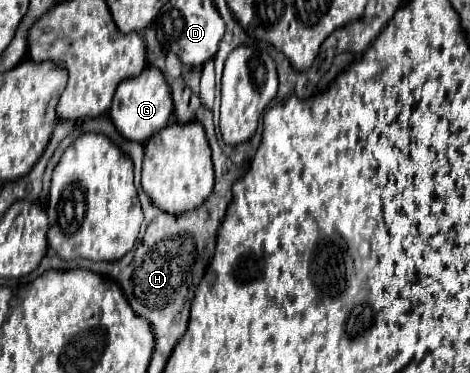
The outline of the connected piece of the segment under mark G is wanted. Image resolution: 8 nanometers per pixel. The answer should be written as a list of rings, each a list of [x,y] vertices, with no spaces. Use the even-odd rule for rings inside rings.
[[[148,65],[138,77],[124,79],[124,83],[120,83],[120,87],[116,89],[114,101],[112,101],[112,109],[110,109],[110,117],[118,133],[124,139],[136,141],[136,143],[146,143],[156,131],[164,129],[168,125],[170,115],[172,115],[170,87],[162,71],[152,65]]]

